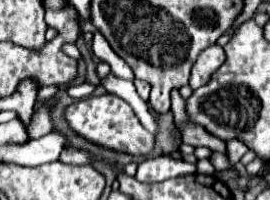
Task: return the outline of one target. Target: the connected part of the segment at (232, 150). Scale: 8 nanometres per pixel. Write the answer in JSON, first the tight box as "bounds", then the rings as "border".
{"bounds":[226,139,248,167],"border":[[[232,139],[230,143],[226,143],[226,155],[228,155],[228,163],[234,167],[240,159],[242,159],[242,155],[248,151],[248,147],[242,143],[242,141],[238,141],[238,139]]]}

